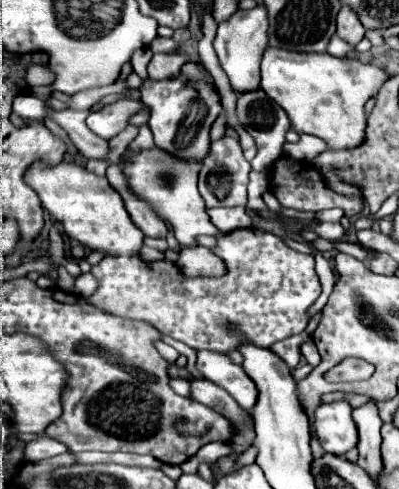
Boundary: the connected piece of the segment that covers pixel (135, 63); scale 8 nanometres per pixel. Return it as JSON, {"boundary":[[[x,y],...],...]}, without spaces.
{"boundary":[[[144,47],[142,51],[134,51],[134,55],[132,55],[132,59],[130,59],[132,69],[134,69],[142,79],[148,79],[148,75],[146,75],[146,65],[148,65],[150,57],[152,57],[152,51],[150,51],[148,47]]]}

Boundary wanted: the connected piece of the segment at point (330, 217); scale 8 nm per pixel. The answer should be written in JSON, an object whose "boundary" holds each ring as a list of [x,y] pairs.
{"boundary":[[[333,208],[318,212],[315,217],[320,221],[339,222],[343,216],[344,212],[341,209]]]}

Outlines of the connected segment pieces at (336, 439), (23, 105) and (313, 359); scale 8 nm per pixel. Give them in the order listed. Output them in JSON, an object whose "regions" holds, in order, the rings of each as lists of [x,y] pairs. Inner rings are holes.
{"regions":[[[[346,401],[323,403],[316,409],[314,427],[323,449],[334,455],[344,455],[358,443],[358,429],[354,427],[352,407]]],[[[19,94],[14,99],[14,113],[18,113],[26,121],[44,121],[48,111],[46,111],[42,99],[38,99],[32,94]]],[[[312,340],[305,342],[301,346],[301,353],[306,359],[307,363],[315,368],[321,361],[320,354]]]]}

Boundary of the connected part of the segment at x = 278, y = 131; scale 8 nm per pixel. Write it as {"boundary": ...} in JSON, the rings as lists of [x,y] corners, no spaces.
{"boundary":[[[256,89],[256,91],[248,91],[248,93],[238,97],[236,115],[238,115],[238,121],[256,139],[256,145],[258,145],[258,155],[252,159],[252,169],[254,171],[262,171],[262,173],[268,171],[270,165],[280,157],[282,145],[286,143],[286,133],[290,129],[290,119],[286,115],[286,111],[276,101],[272,101],[264,91]]]}

